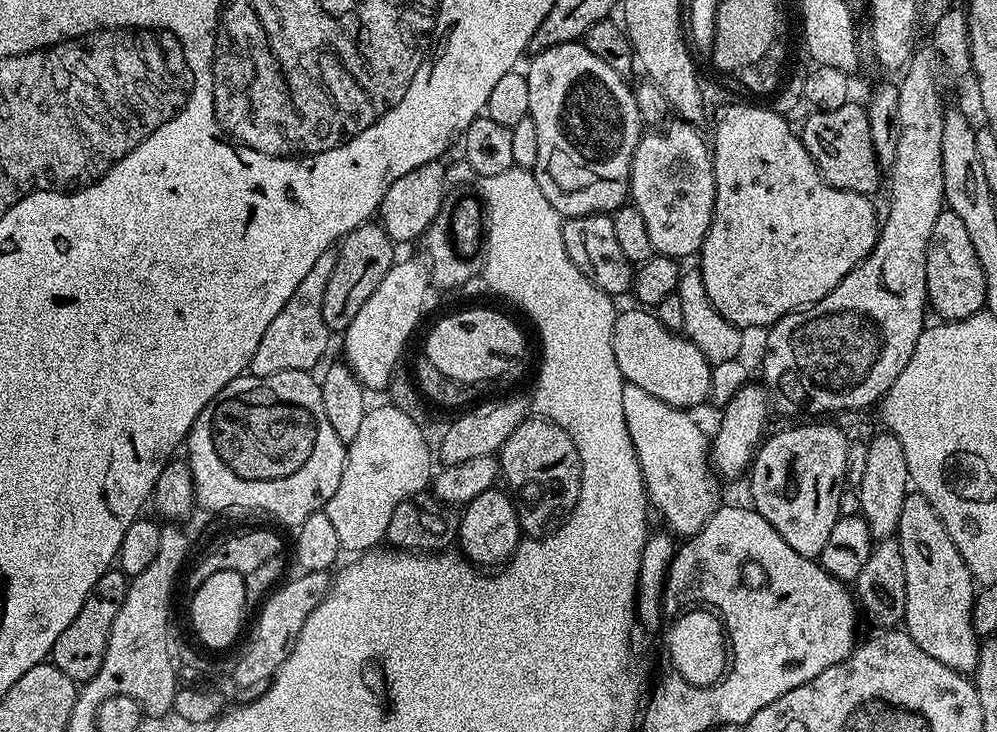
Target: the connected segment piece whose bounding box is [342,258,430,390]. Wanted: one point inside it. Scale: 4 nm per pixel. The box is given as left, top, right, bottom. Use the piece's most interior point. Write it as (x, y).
(373, 343)

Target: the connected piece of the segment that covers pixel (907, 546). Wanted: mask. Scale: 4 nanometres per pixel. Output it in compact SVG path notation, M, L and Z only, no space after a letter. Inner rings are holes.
M909 491L895 533L905 559L906 604L902 621L908 636L926 654L956 672L975 673L981 641L972 625L972 606L978 595L970 570L958 554L942 518L920 492Z

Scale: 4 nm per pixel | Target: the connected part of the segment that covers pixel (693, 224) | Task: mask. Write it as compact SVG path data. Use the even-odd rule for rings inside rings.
M673 119L659 130L645 131L632 155L630 200L646 222L653 253L661 256L695 257L706 230L710 230L716 193L712 154L709 141L705 137L703 140L696 128L699 127Z

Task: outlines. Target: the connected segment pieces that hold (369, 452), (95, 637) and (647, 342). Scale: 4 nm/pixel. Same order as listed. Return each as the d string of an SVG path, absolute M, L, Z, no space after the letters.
M390 402L383 403L377 408L376 405L369 407L368 413L362 418L362 426L358 429L354 442L347 445L342 480L325 508L327 517L337 531L341 549L347 553L368 550L378 541L382 542L388 533L395 507L406 498L423 493L434 476L434 452L433 449L432 452L428 449L428 440L420 429L421 421L410 418L410 414L402 414L402 410L398 410Z
M119 570L102 574L102 578L94 582L94 590L90 590L86 602L82 602L82 610L78 610L74 622L70 622L70 626L58 634L50 660L58 670L62 670L62 674L66 674L66 678L83 682L98 674L110 638L110 626L114 626L114 618L118 618L118 610L122 610L122 602L126 602L129 583L129 577Z
M631 306L619 313L616 325L612 328L614 337L614 362L618 362L618 370L624 375L625 381L646 390L647 394L661 399L670 407L692 410L695 404L700 404L709 399L711 393L711 378L713 365L709 363L702 350L694 342L679 331L662 326L655 311L645 310L640 306Z

